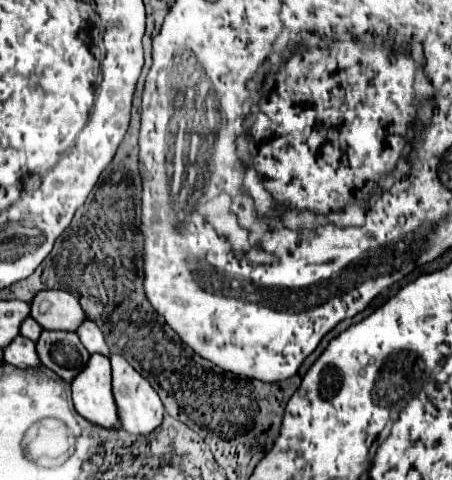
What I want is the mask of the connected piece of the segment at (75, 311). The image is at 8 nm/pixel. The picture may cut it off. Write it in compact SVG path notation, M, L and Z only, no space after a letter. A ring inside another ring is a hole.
M40 290L32 298L32 318L44 330L68 330L74 332L86 318L78 300L64 290Z

